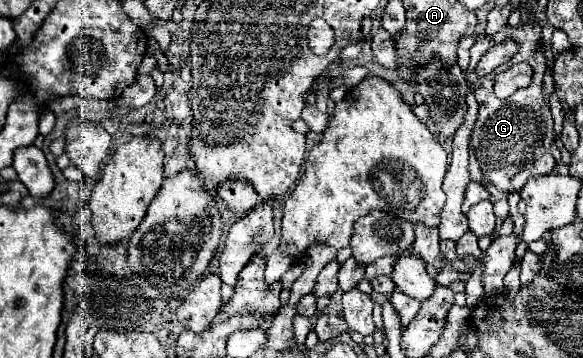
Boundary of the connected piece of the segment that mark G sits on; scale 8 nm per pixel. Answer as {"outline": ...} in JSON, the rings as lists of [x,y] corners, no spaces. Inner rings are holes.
{"outline":[[[535,22],[533,26],[521,24],[519,28],[503,28],[503,32],[495,37],[481,34],[475,42],[475,46],[470,49],[469,80],[475,86],[475,96],[479,102],[479,120],[475,122],[471,144],[477,150],[477,160],[481,164],[481,172],[487,182],[497,186],[499,190],[521,190],[525,182],[533,176],[539,174],[549,174],[555,168],[555,158],[551,156],[551,142],[553,142],[553,116],[551,116],[551,106],[543,96],[543,76],[547,70],[545,56],[541,52],[541,26]],[[496,40],[513,40],[519,44],[519,52],[505,64],[497,66],[491,76],[477,78],[475,68],[481,56],[491,48]],[[517,62],[529,62],[533,68],[533,80],[529,88],[517,90],[513,96],[507,100],[497,100],[493,94],[493,76],[499,72],[505,72]],[[527,142],[527,146],[525,146]]]}

